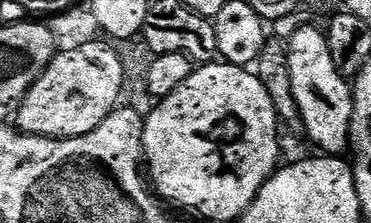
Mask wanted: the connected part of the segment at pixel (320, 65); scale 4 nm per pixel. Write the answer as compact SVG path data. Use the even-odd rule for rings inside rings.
M300 28L287 41L290 86L294 92L304 132L324 154L340 154L347 149L352 121L352 89L349 81L334 66L327 35L316 28Z

